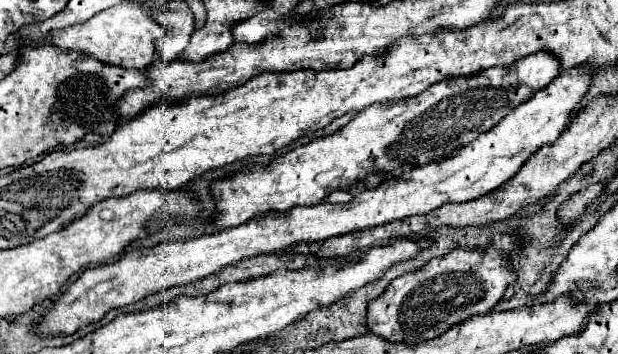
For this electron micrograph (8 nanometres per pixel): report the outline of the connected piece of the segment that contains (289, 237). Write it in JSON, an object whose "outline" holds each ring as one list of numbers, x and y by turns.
{"outline":[[563,70,559,78,555,78,545,90,533,94,529,102,517,106,517,110,509,112,497,126,493,126,493,130,481,134,457,154,441,162,413,168,409,172,403,172,401,176,385,178,377,188,357,192,355,198,347,204,321,202,315,206,295,206,285,214,265,214,261,218,253,218,241,226,225,228,211,236,133,250,113,264,85,270,79,280,71,284,67,292,55,302,55,306,43,316,41,332,49,336,73,334,89,322,101,320,111,308,133,304,149,294,161,292,171,286,183,286,195,280,203,280,219,272,221,268,237,264,245,258,275,254,297,244,321,244,327,238,343,236,353,230,375,228,413,214,425,214,449,202,457,204,481,198,483,194,489,194,491,190,513,178,513,174,517,174,517,170,525,164,525,158,529,158,537,148,561,136,561,132,569,126,571,110,587,94,589,84,589,70]]}

